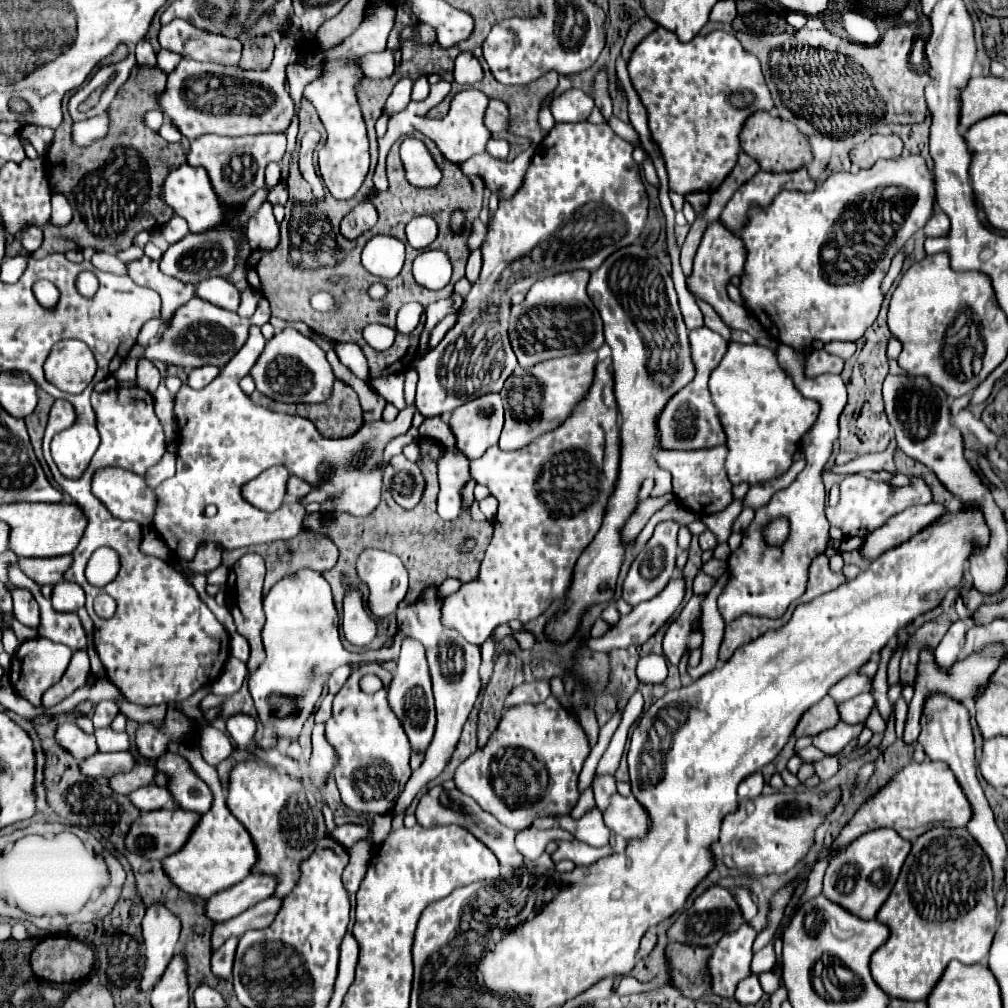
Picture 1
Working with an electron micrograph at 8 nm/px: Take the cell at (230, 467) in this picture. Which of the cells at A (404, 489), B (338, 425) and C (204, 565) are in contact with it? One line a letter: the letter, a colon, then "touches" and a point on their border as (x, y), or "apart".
A: touches (382, 479)
B: touches (305, 418)
C: touches (201, 545)

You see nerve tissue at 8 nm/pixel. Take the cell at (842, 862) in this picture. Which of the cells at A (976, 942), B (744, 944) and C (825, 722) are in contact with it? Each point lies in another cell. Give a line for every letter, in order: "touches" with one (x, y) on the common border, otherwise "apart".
A: touches (896, 879)
B: apart
C: apart

